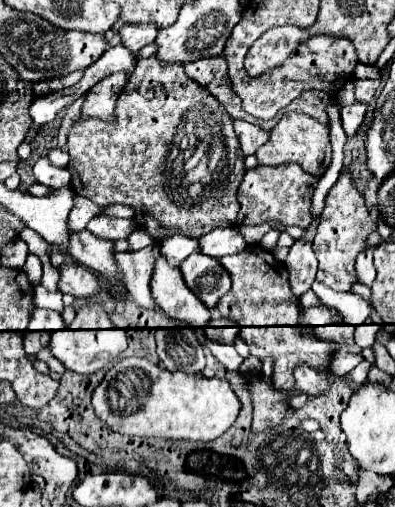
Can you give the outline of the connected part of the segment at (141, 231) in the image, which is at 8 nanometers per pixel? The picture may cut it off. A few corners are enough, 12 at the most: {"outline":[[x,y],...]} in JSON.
{"outline":[[135,228],[127,240],[131,250],[155,242],[145,228]]}

